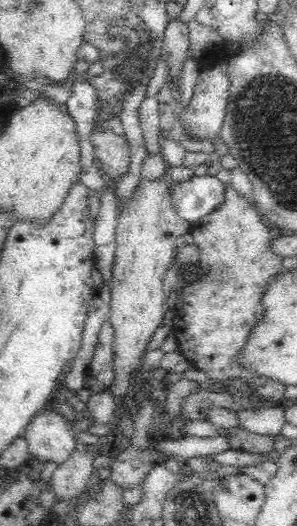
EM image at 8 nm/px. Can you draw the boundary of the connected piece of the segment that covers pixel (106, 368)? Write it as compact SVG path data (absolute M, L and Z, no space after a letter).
M109 320L102 323L96 354L92 358L89 374L102 381L106 388L116 380L116 375L114 375L114 330Z

